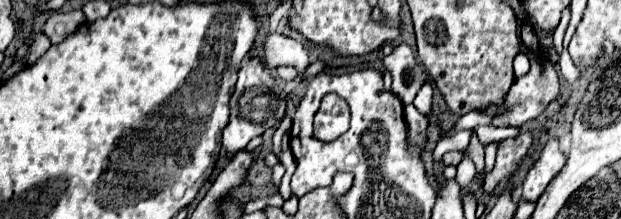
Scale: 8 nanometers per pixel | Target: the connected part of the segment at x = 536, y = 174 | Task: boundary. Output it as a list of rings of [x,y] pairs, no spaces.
[[[550,138],[542,148],[538,160],[532,162],[526,174],[526,180],[522,184],[522,200],[536,202],[546,190],[546,186],[550,184],[550,180],[562,170],[564,162],[566,156],[558,148],[558,138]]]

